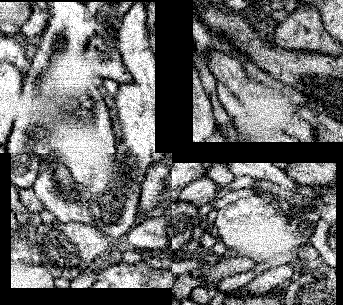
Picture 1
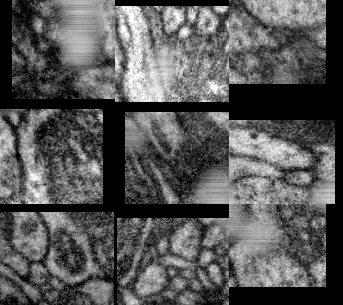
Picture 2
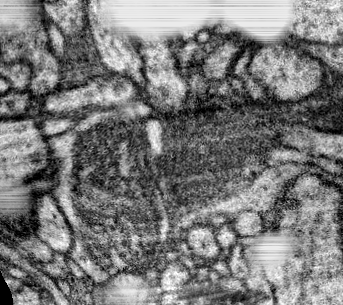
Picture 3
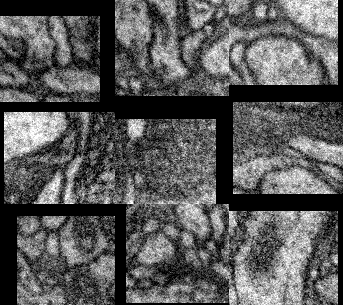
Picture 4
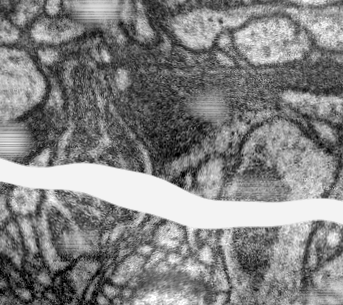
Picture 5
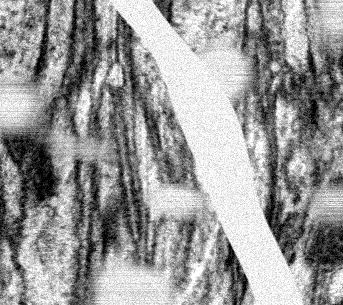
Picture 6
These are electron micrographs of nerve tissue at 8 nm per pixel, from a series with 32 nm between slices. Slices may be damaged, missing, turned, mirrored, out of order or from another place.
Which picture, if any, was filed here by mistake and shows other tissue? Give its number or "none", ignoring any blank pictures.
6

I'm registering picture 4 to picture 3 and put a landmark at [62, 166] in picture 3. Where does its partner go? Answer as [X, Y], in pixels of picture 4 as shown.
[78, 138]

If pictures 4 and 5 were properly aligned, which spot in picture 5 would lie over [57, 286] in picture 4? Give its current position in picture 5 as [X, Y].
[45, 292]

